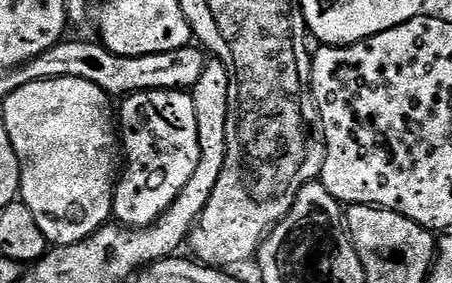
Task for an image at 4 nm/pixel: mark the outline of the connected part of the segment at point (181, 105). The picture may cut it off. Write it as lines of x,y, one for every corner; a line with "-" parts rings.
148,90
131,94
119,106
119,142
123,147
125,175
116,179
113,187
112,217
120,225
144,228
153,225
169,205
187,188
187,180
195,176
199,164
199,128
195,124
195,104
192,93
183,90

